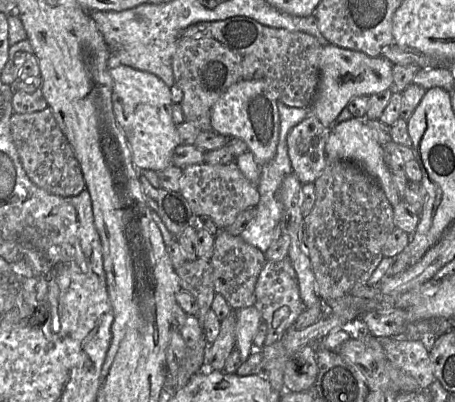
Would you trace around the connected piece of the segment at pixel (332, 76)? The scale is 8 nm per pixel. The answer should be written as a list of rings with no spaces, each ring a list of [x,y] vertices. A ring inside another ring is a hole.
[[[334,44],[322,48],[320,55],[319,86],[310,105],[310,112],[320,122],[331,127],[341,111],[355,96],[370,96],[391,88],[393,84],[393,64],[381,56],[370,57],[363,52],[345,49]]]

